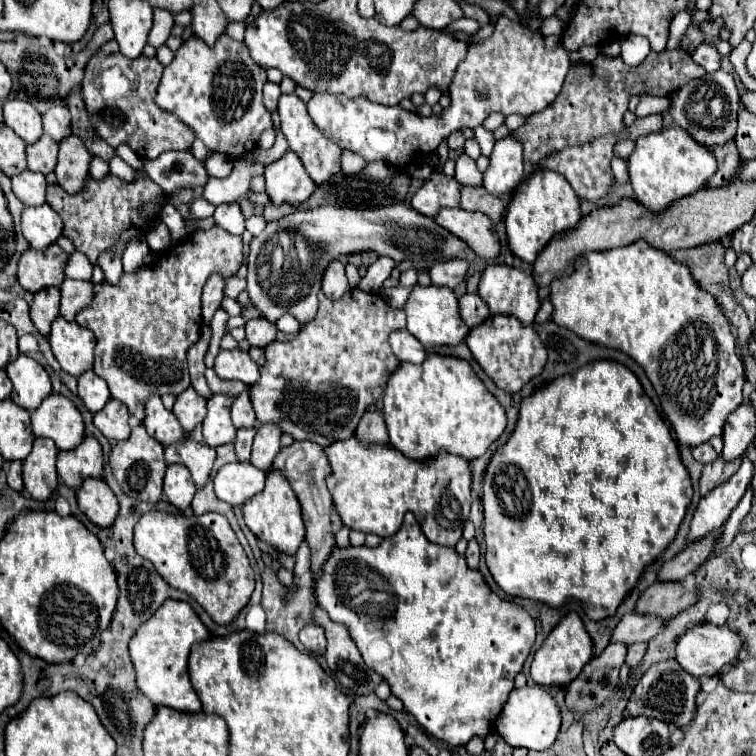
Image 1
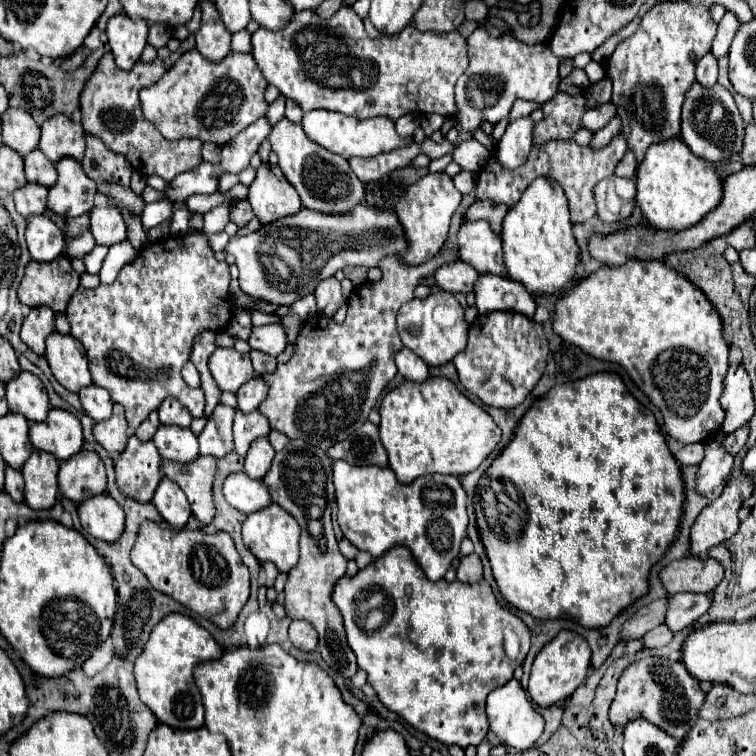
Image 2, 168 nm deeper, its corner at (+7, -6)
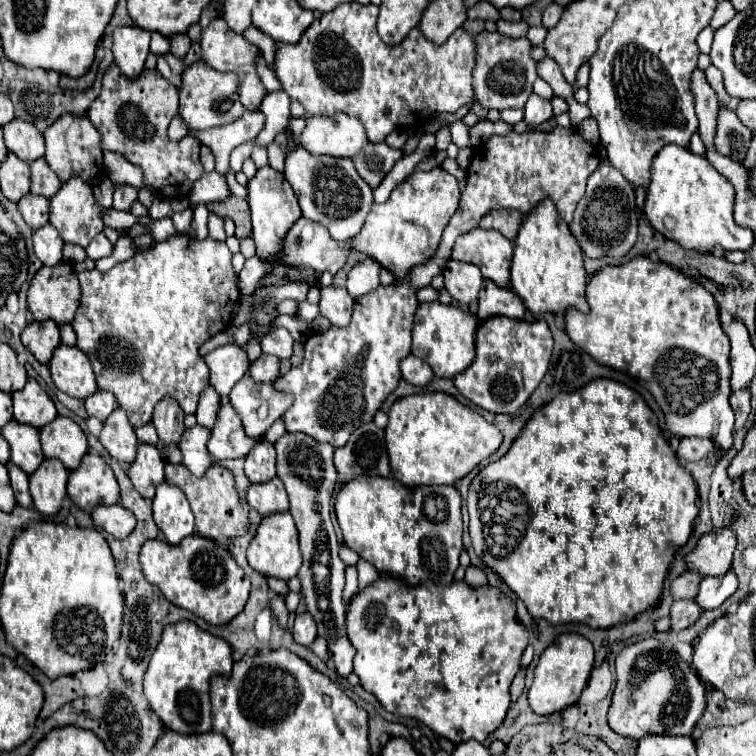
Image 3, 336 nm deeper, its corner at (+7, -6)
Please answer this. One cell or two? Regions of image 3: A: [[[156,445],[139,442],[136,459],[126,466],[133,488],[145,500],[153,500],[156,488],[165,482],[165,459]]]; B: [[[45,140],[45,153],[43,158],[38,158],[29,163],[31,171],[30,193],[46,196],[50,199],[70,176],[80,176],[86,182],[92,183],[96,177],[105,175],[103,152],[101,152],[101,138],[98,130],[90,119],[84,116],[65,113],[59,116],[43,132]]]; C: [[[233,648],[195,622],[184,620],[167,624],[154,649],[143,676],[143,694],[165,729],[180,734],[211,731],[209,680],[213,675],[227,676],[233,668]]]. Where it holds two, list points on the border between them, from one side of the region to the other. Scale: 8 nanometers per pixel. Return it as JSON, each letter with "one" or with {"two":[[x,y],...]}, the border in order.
{"A":"one","B":{"two":[[43,156],[49,168],[62,182]]},"C":"one"}

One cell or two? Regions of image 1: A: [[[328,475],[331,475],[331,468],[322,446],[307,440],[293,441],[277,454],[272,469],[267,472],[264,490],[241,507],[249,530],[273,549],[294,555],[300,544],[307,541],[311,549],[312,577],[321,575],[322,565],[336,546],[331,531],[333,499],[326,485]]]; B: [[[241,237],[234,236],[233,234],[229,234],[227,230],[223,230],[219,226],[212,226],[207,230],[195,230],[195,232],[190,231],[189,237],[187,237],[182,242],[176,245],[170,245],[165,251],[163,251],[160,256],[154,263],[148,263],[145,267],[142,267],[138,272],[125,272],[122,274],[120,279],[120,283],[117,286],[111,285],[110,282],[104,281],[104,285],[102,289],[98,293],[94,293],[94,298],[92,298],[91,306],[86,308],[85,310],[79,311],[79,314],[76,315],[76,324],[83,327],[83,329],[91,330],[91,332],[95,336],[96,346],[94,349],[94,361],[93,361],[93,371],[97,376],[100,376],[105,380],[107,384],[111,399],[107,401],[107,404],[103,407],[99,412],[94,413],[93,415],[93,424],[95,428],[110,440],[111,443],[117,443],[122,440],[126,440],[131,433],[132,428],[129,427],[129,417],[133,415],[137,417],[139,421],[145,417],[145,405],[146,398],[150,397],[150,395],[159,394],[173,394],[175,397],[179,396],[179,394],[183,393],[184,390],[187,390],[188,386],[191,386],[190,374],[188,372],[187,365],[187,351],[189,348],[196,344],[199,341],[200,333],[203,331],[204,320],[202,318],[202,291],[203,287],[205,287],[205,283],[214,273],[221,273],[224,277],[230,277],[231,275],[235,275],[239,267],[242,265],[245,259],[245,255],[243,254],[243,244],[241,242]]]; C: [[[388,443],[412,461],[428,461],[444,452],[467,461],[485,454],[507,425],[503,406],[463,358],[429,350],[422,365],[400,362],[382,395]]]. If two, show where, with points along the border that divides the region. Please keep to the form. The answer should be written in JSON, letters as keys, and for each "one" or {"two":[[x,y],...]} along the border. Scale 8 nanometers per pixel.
{"A":{"two":[[272,469],[277,469],[287,480],[299,504],[304,526],[304,540]]},"B":{"two":[[111,397],[118,399],[128,409],[130,414]]},"C":"one"}

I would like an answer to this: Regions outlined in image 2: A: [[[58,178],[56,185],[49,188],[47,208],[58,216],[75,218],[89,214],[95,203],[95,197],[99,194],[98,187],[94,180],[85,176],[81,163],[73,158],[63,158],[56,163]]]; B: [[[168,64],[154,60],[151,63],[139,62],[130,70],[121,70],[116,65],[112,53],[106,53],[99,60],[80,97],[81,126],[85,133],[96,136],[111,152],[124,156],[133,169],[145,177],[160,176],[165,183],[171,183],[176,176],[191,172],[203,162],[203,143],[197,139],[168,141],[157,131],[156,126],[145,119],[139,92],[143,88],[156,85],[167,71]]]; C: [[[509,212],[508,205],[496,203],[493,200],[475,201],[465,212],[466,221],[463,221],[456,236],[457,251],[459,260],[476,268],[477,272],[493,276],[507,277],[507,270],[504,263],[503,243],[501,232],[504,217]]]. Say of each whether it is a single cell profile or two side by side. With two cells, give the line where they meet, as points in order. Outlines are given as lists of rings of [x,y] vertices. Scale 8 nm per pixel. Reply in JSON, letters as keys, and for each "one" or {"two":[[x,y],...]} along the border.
{"A":"one","B":"one","C":{"two":[[467,220],[484,219],[491,229],[500,235]]}}

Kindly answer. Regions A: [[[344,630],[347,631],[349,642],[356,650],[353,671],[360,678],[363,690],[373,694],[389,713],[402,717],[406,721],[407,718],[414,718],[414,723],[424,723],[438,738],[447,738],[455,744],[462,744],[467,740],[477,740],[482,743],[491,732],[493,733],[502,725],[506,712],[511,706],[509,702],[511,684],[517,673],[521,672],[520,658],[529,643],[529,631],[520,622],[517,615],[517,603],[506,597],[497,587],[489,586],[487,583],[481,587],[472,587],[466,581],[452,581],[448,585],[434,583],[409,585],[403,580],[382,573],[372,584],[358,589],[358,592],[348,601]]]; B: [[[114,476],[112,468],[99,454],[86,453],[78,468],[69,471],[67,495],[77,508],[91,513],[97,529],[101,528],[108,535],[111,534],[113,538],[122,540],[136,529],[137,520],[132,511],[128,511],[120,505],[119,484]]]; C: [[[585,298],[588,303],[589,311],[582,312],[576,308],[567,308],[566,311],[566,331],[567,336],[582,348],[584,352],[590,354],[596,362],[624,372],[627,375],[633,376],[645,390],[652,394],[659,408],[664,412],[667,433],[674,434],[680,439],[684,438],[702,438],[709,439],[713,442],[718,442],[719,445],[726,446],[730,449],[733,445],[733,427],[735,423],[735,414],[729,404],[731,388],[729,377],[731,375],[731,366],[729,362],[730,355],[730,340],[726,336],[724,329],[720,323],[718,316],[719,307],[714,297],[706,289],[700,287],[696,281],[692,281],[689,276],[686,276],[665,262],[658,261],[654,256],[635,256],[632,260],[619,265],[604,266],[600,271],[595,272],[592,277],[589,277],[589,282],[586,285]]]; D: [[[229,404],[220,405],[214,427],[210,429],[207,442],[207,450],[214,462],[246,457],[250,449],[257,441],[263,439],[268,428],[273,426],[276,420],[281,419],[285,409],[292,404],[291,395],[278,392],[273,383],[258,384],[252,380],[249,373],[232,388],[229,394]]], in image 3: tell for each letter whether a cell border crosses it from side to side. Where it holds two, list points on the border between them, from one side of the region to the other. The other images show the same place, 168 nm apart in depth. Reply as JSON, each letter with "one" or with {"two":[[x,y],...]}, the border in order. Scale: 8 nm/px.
{"A":"one","B":{"two":[[118,503],[96,505],[90,512]]},"C":"one","D":{"two":[[229,403],[239,418],[244,433],[256,441]]}}

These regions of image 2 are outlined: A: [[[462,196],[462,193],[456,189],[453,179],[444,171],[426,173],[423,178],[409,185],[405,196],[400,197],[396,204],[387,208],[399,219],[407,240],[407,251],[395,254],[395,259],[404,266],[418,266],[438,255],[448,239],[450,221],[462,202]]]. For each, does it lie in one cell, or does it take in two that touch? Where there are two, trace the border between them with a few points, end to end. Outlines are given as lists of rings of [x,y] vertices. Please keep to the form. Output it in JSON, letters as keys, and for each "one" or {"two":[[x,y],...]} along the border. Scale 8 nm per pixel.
{"A":"one"}

